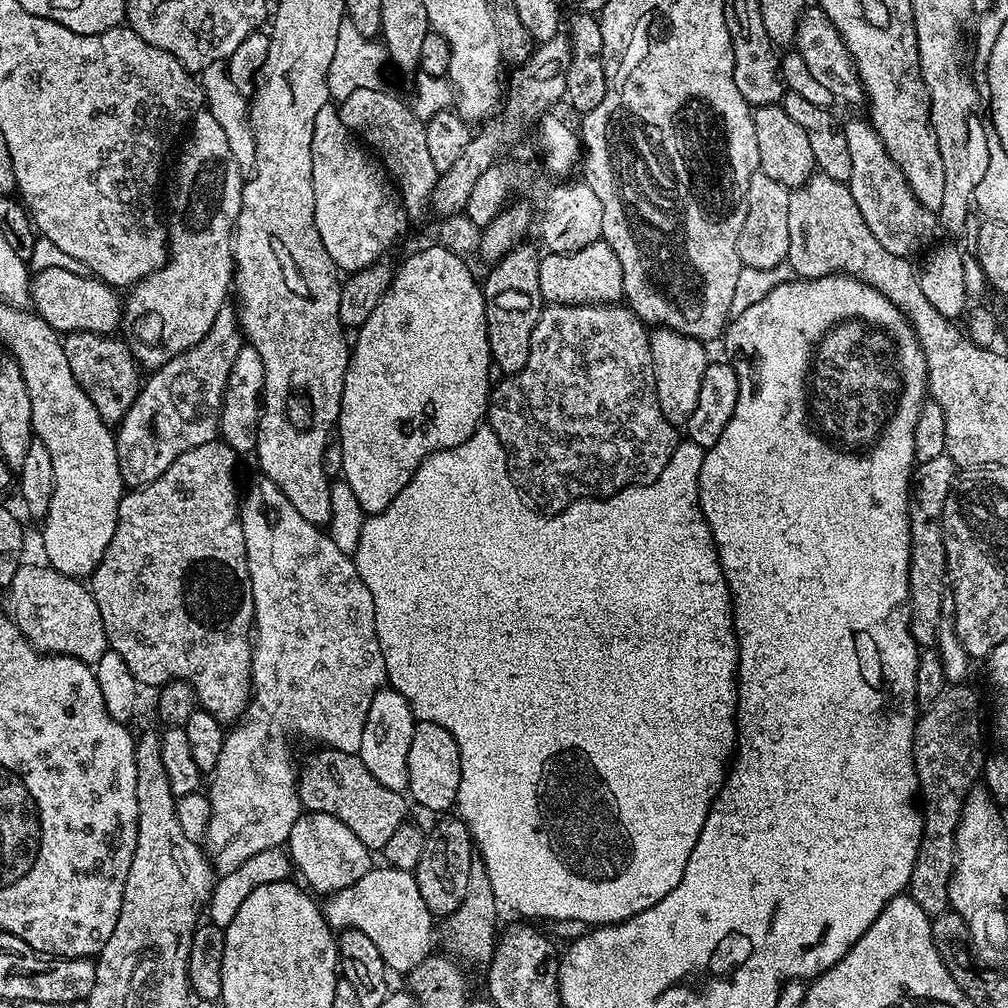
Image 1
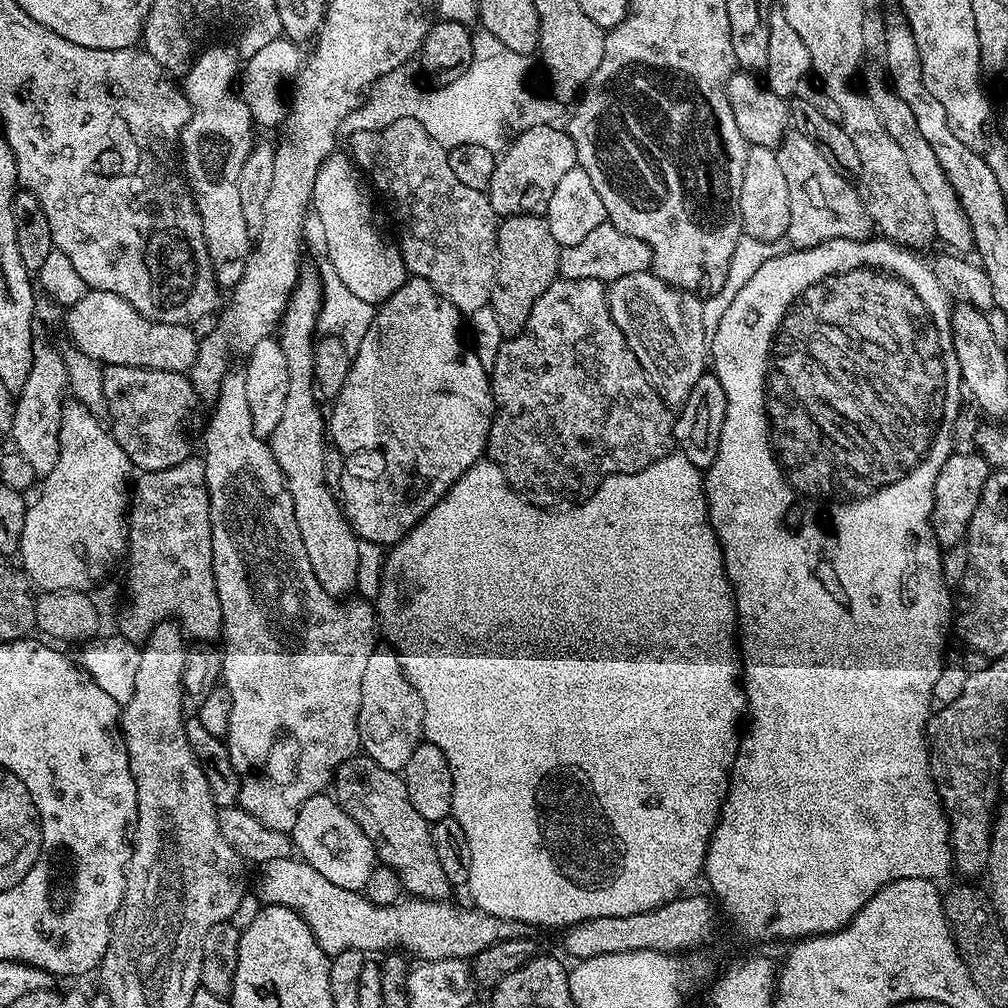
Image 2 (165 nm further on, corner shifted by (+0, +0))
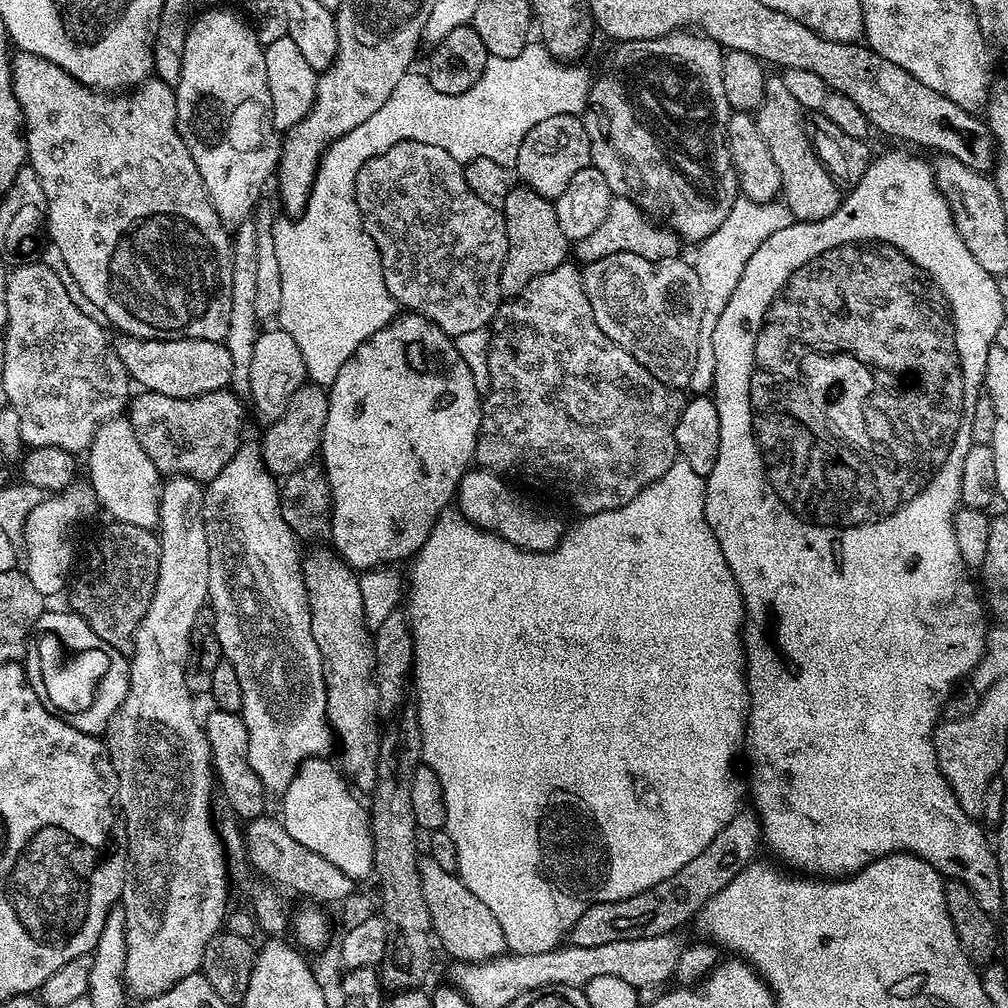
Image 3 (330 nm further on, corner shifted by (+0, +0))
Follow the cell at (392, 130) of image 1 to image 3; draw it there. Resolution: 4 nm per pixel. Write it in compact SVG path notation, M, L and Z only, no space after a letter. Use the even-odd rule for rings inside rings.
M403 140L390 146L390 150L386 150L386 154L378 154L362 166L356 179L356 201L360 216L364 219L364 230L370 234L370 238L380 251L380 261L386 278L386 290L390 290L390 294L396 299L396 303L401 309L418 316L425 316L427 320L434 322L434 326L438 326L446 335L453 338L469 333L470 330L488 328L491 325L492 320L496 317L496 311L500 309L502 303L500 275L508 253L506 222L501 209L486 206L486 202L482 202L482 198L478 198L474 195L474 190L470 190L470 186L466 186L461 161L450 158L450 154L446 150L440 149L439 146L430 146L426 142Z

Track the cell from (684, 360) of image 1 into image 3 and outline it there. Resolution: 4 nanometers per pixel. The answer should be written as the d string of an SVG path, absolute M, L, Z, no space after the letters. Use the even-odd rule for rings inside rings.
M623 252L583 265L582 275L594 322L602 334L646 366L658 382L687 389L702 355L698 330L702 330L704 303L695 267L684 258L650 262L650 258Z

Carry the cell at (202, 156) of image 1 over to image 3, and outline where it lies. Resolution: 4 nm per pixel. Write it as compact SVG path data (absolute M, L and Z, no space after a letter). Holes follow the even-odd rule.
M213 6L193 19L182 50L182 74L174 85L176 129L180 131L182 142L186 142L190 150L190 158L194 158L194 166L198 166L198 174L202 174L206 194L218 218L229 230L253 219L268 179L277 175L282 143L272 125L270 86L266 82L265 45L256 37L256 30L251 23L243 15L232 12Z

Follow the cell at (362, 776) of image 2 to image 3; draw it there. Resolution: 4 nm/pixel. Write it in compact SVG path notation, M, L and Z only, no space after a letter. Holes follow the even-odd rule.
M430 854L421 855L420 858L420 877L422 878L422 898L426 898L426 906L430 910L432 919L432 930L435 939L449 952L453 961L463 964L480 964L483 960L492 960L495 956L503 956L506 952L502 926L498 926L498 918L490 914L490 906L470 894L470 890L460 881L459 875L450 870L442 870L438 862Z

